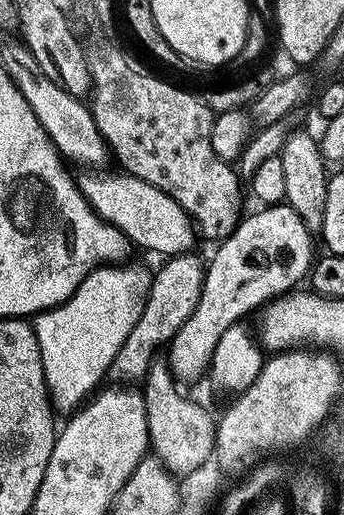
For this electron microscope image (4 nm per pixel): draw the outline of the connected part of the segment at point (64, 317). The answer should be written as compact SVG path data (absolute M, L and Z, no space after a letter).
M118 263L113 267L94 269L67 301L33 318L34 334L40 343L44 363L46 388L51 402L59 410L77 410L95 392L94 387L101 381L102 372L113 366L120 347L138 322L148 273L140 266L130 264Z

